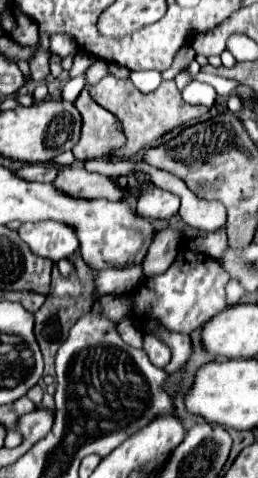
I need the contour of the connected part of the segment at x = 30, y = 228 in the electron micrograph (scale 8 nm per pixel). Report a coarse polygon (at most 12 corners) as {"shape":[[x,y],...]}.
{"shape":[[60,222],[22,224],[32,254],[52,262],[78,250],[76,234]]}

